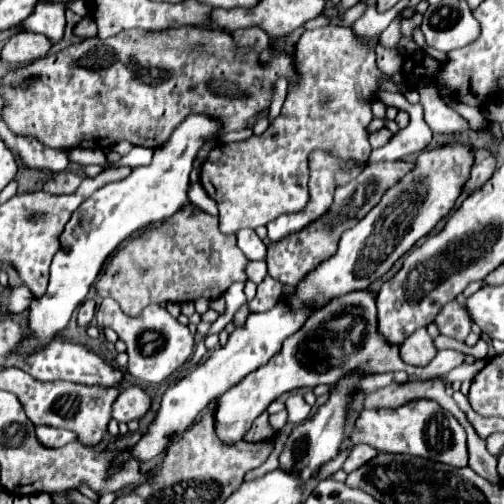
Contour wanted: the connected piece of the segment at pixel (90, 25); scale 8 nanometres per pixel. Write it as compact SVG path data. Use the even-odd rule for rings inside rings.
M84 16L84 20L74 28L74 34L82 36L82 38L96 36L96 24L94 24L94 20L90 20L90 16Z

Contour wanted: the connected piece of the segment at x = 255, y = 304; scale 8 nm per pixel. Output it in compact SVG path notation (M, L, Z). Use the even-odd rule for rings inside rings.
M266 276L264 282L258 286L256 298L248 304L250 310L252 312L266 312L266 310L270 310L278 302L280 292L282 292L282 284L278 284L274 278Z

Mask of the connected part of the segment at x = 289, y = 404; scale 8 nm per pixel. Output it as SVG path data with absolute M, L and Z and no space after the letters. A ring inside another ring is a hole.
M290 394L286 400L286 410L288 410L288 424L292 426L304 422L310 414L310 406L304 402L302 394Z

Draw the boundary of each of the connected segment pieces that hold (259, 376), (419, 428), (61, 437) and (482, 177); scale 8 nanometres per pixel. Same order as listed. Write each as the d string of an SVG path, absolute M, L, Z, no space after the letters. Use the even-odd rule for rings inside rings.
M372 288L348 292L344 296L332 298L322 308L314 310L304 326L288 336L282 342L282 348L276 356L270 358L270 364L250 372L246 380L238 382L234 388L224 392L216 404L216 432L224 442L238 442L244 438L246 430L252 426L254 418L260 416L270 402L274 402L284 392L296 388L316 388L320 384L334 386L342 376L352 372L366 372L366 374L380 374L380 372L394 372L404 370L414 380L428 380L450 372L452 368L460 366L464 356L454 350L440 350L428 366L410 366L404 364L398 356L398 346L390 344L378 332L376 320L376 292Z
M412 400L400 408L362 410L350 438L354 444L364 442L374 446L378 452L420 456L420 458L450 464L456 468L468 466L464 428L458 424L458 420L454 420L454 416L444 414L440 404L434 400Z
M46 426L36 428L36 438L46 448L62 448L68 442L76 440L74 432L66 432L66 430L58 430L58 428L46 428Z
M494 154L488 156L488 158L484 158L480 164L474 164L474 166L472 166L472 176L470 176L470 180L466 182L464 192L470 194L470 192L474 192L476 188L480 188L480 186L492 176L494 170L496 170L496 156L494 156Z

